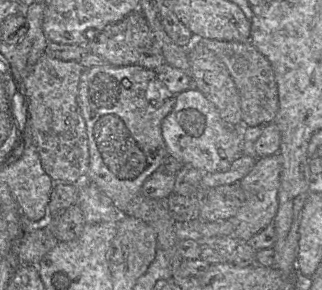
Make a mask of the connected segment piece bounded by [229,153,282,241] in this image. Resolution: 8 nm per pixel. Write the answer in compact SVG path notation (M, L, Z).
M276 153L256 159L254 168L239 182L244 191L245 202L238 210L233 235L238 239L249 241L254 235L274 222L278 211L278 192L282 170L282 156Z

